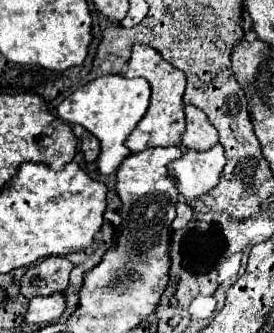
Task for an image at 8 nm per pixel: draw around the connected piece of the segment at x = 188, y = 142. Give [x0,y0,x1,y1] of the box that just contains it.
[183,103,219,151]

